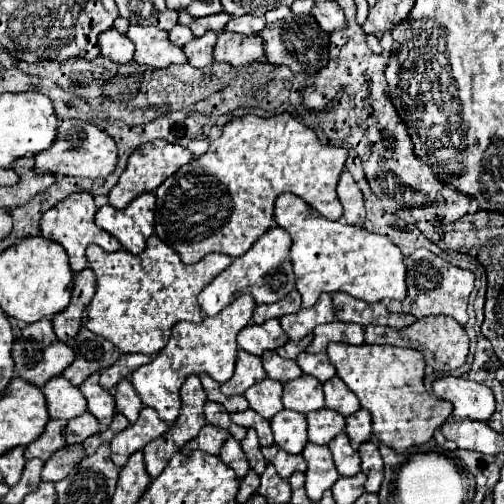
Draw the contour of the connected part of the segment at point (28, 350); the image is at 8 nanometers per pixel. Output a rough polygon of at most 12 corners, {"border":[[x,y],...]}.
{"border":[[51,321],[21,329],[17,377],[43,387],[75,359]]}

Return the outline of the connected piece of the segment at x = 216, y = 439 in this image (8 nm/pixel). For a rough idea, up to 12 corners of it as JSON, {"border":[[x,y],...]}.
{"border":[[205,425],[199,435],[181,449],[187,455],[195,449],[219,455],[227,429]]}

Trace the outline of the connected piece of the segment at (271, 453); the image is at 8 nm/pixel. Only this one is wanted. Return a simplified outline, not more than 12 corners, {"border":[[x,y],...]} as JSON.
{"border":[[277,445],[263,447],[263,457],[273,463],[279,477],[289,479],[305,471],[301,455],[291,455]]}

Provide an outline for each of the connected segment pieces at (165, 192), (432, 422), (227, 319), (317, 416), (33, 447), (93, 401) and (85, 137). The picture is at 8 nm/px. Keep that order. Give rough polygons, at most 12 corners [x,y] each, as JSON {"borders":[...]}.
{"borders":[[[289,113],[229,121],[155,191],[185,263],[239,257],[283,191],[337,221],[347,149]],[[331,343],[337,377],[379,443],[427,443],[451,403],[423,387],[423,355]],[[255,301],[175,323],[167,345],[131,373],[143,405],[169,425],[189,375],[225,383]],[[331,409],[311,411],[309,441],[327,445],[345,427]],[[49,419],[41,437],[25,447],[25,459],[51,457],[65,447],[65,423]],[[99,373],[79,391],[87,409],[107,427],[115,413],[113,395],[99,385]],[[63,119],[35,173],[105,179],[115,141],[81,119]]]}

